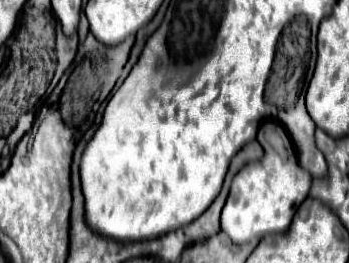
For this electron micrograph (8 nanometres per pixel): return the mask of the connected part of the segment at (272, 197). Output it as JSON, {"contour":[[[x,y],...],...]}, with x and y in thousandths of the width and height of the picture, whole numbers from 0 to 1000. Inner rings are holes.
{"contour":[[[762,460],[739,498],[739,536],[762,567],[756,605],[716,620],[722,650],[693,643],[693,665],[676,665],[659,711],[659,741],[636,795],[630,863],[670,924],[711,924],[722,901],[756,901],[774,886],[814,886],[831,863],[831,840],[854,779],[883,749],[888,726],[888,658],[871,650],[842,605],[842,559],[819,490],[785,460]],[[785,567],[819,567],[819,589]]]}

